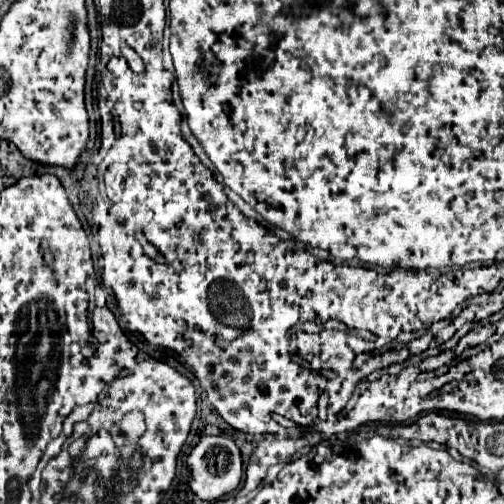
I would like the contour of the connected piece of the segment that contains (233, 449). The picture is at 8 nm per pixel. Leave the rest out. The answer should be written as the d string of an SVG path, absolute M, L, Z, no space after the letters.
M203 436L199 440L199 444L193 448L193 452L189 454L187 468L191 472L191 476L189 476L191 492L197 498L209 500L209 502L219 500L225 494L231 494L239 486L241 474L243 474L241 452L239 452L237 444L229 436Z

